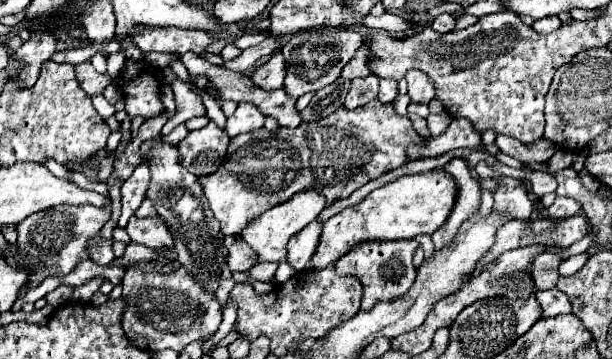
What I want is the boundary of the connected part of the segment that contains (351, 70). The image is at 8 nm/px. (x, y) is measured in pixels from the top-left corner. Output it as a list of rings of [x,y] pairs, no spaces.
[[[361,47],[355,53],[355,57],[345,65],[341,77],[343,79],[355,79],[355,77],[367,77],[367,75],[371,75],[371,71],[367,69],[367,53],[369,51],[365,47]]]

